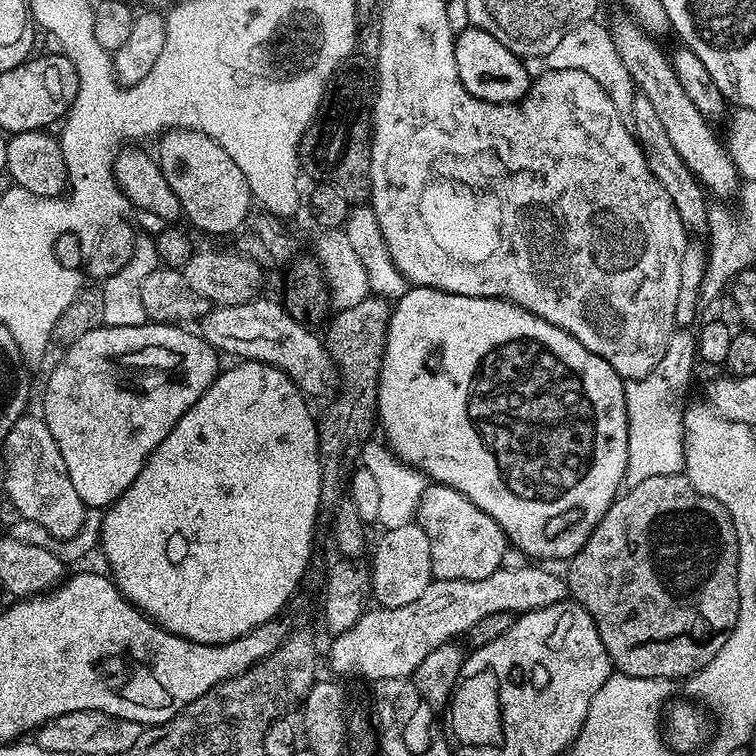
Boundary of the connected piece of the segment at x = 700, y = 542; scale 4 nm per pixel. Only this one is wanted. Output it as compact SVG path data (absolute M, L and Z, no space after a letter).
M680 472L658 474L658 478L646 478L646 482L638 482L638 486L628 488L623 494L616 497L616 501L606 510L606 514L594 526L590 538L567 561L566 583L571 596L577 604L586 609L590 618L594 618L594 626L598 630L598 638L602 638L602 646L606 646L606 654L612 661L612 667L617 672L633 676L634 678L654 678L655 680L670 680L679 682L683 676L695 677L705 666L722 650L726 638L734 630L740 599L738 598L738 538L734 530L734 522L730 514L714 498L706 498L689 482L688 477Z

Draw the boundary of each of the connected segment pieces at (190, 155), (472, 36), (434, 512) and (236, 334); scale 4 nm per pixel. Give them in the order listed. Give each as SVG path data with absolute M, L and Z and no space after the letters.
M173 128L159 137L158 159L170 190L178 194L181 213L196 228L212 236L228 236L244 224L248 211L254 208L252 191L238 170L234 158L206 134L189 128Z
M471 26L465 29L461 36L459 33L455 37L456 45L454 46L454 62L458 66L458 78L462 86L466 86L466 90L470 90L474 98L482 98L486 102L495 104L515 104L516 101L522 99L530 87L530 77L525 68L525 61L515 56L506 46L502 46L502 42L494 38L494 34L486 34L486 30Z
M429 483L428 488L422 494L422 502L418 502L415 523L426 530L426 538L430 538L430 562L432 563L432 574L437 580L477 580L478 578L490 578L499 568L505 567L504 555L510 552L508 535L466 494L454 490L445 484Z
M264 299L213 306L198 321L199 335L225 357L237 356L235 359L240 362L268 364L271 368L282 370L300 387L305 397L331 397L338 388L338 373L325 341L321 337L319 340L305 323L296 320L279 299Z

